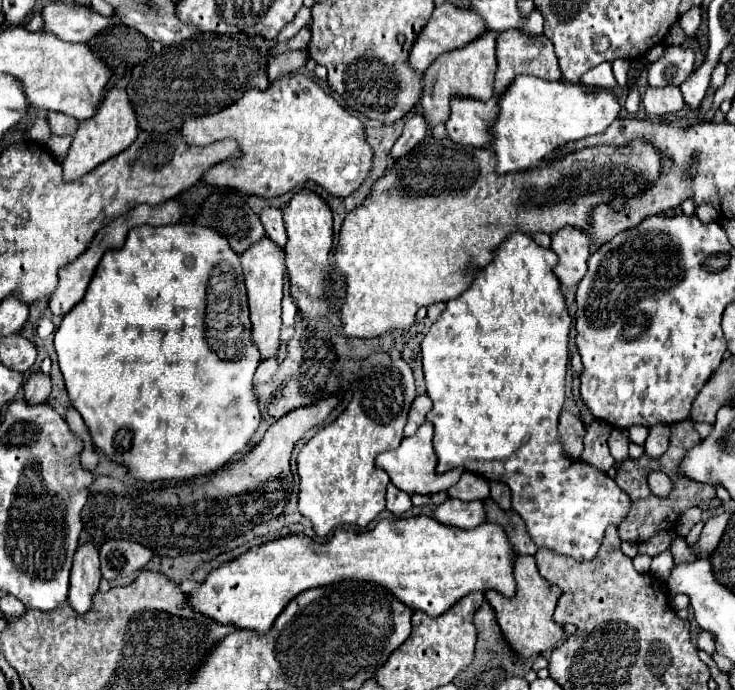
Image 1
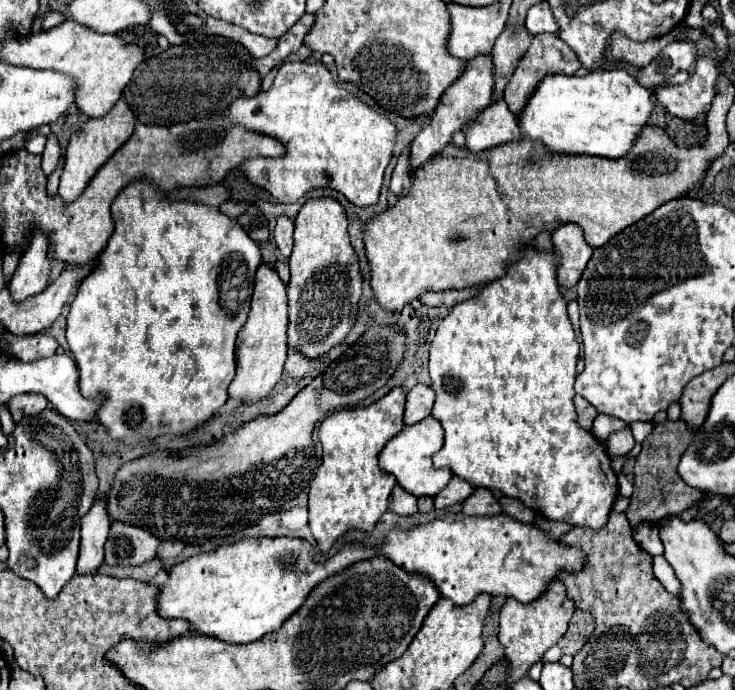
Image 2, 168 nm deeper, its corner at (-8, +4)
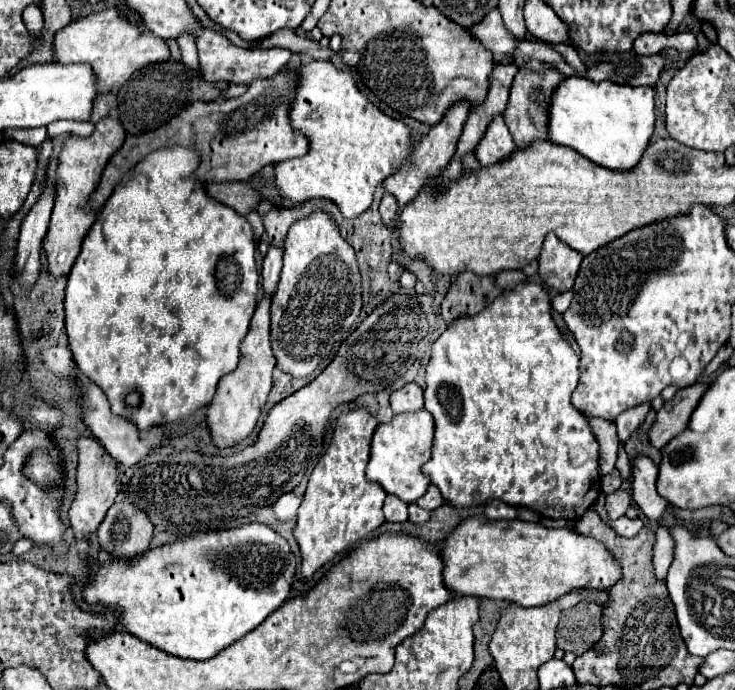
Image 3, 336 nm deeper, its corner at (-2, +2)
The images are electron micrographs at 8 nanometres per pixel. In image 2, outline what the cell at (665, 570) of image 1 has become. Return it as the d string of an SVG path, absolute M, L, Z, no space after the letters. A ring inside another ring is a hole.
M636 524L636 526L632 528L632 536L634 536L634 540L636 540L640 546L644 546L644 550L648 550L652 556L664 552L662 542L660 542L660 536L658 536L658 526L654 526L654 524Z

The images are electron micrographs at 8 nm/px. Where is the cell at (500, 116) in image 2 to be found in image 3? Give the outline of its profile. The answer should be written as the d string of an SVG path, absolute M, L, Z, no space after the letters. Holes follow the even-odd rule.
M494 116L494 120L486 128L482 140L474 148L474 156L478 158L478 162L482 166L490 166L490 164L500 162L506 156L510 156L514 148L516 148L514 140L512 140L512 134L508 132L506 124L504 124L504 118Z

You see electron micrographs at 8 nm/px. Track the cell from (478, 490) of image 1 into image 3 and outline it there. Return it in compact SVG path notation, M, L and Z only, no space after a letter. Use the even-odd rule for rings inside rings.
M430 486L428 490L426 490L426 494L416 502L418 506L422 506L424 510L436 510L438 506L442 506L446 500L444 500L444 496L442 496L442 492L438 490L438 486Z

